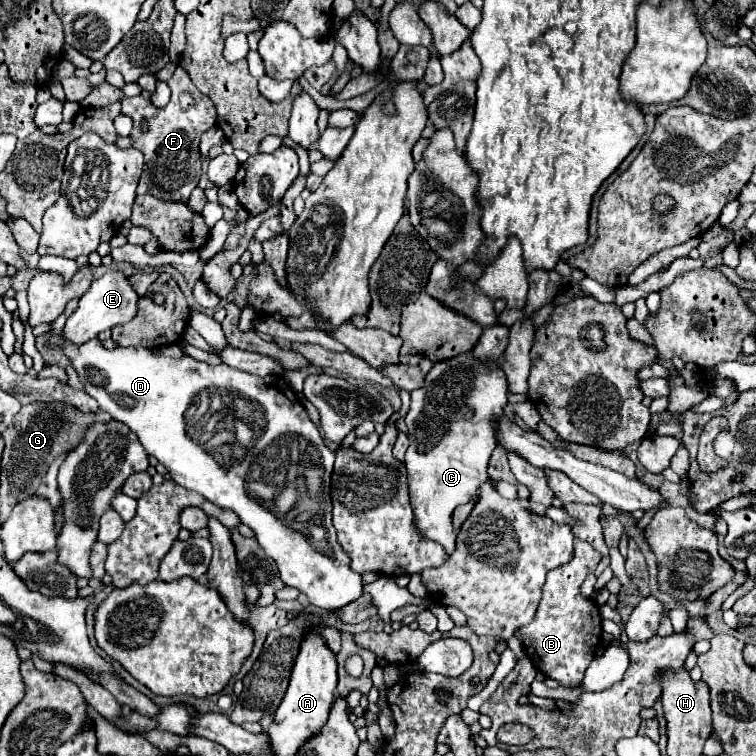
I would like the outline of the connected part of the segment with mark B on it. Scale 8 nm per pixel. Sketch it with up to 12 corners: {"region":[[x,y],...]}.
{"region":[[576,539],[548,573],[532,623],[516,631],[536,669],[584,679],[602,635],[582,581],[602,557]]}

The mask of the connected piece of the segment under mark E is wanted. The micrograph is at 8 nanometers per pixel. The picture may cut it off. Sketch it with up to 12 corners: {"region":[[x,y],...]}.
{"region":[[110,269],[92,281],[64,327],[86,343],[128,323],[140,295],[130,277]]}

